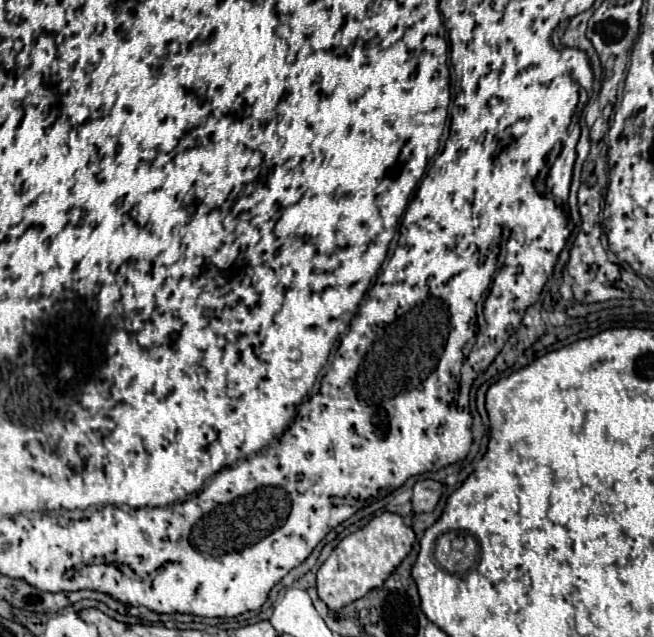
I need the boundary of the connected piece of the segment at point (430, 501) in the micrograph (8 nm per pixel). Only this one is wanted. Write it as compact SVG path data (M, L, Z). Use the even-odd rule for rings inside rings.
M422 480L416 482L414 494L412 494L412 508L414 512L432 512L440 500L442 484L434 480Z

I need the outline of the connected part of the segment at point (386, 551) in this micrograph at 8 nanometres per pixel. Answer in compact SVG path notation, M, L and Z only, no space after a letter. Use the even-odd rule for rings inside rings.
M390 512L376 516L362 530L340 540L340 544L332 550L328 560L320 566L316 574L318 598L330 610L340 610L346 604L360 600L372 588L378 588L388 580L388 576L408 556L408 552L412 550L412 544L414 544L414 532L404 524L402 516L390 514Z

